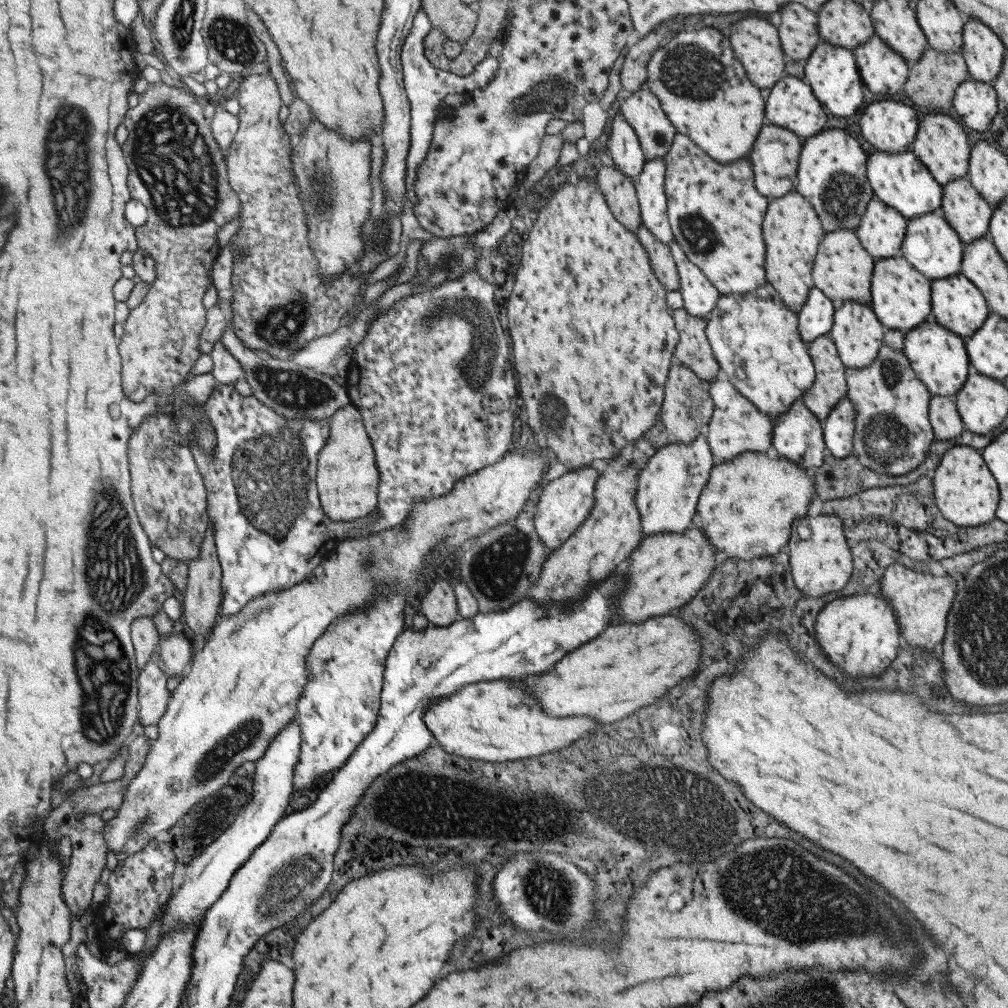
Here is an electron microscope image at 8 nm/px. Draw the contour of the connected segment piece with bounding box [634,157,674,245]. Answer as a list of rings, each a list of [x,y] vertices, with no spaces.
[[[664,158],[646,161],[634,188],[639,200],[641,224],[650,229],[654,238],[668,245],[674,235],[668,220],[665,174]]]

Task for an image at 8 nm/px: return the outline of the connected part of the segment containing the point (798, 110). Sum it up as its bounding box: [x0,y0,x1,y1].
[766,75,832,140]

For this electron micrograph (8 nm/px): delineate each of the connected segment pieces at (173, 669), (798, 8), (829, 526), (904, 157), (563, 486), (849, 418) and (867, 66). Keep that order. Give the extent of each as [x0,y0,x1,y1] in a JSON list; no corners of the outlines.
[[158,634,192,682],[778,4,822,60],[789,514,854,596],[867,149,943,219],[534,466,602,552],[823,397,855,458],[852,33,910,96]]

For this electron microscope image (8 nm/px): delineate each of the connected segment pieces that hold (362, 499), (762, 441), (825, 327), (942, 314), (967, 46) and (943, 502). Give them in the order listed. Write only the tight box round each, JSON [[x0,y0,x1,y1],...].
[[316,403,380,521],[705,379,774,462],[797,287,837,344],[931,272,990,339],[960,17,1007,83],[934,446,1000,526]]

